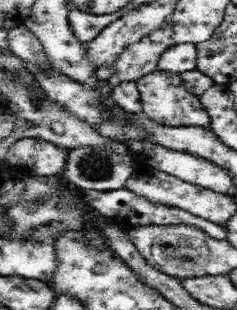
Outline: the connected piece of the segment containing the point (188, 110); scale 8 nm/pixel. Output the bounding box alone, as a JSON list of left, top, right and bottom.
[136,69,213,131]

